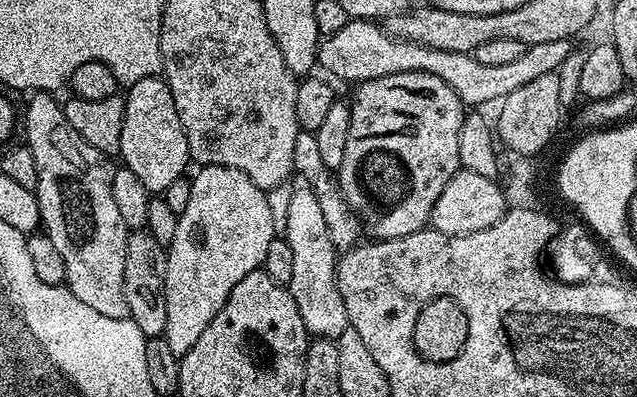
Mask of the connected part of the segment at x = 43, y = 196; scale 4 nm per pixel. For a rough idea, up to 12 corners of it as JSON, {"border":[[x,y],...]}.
{"border":[[52,93],[22,111],[69,291],[127,319],[114,163]]}

